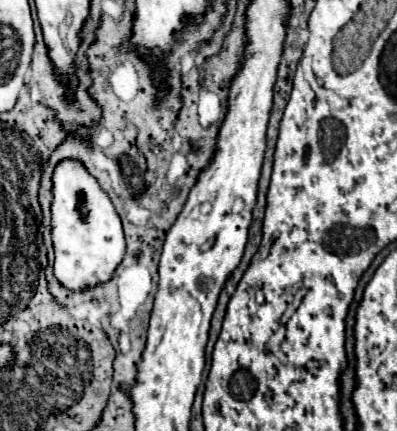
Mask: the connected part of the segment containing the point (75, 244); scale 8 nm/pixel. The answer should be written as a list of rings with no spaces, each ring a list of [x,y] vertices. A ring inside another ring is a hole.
[[[62,160],[52,172],[52,244],[56,250],[54,276],[68,290],[88,290],[92,286],[112,280],[116,268],[120,266],[126,240],[122,230],[122,220],[100,188],[98,180],[88,172],[88,168],[78,160]],[[80,194],[88,194],[88,202],[80,202]],[[88,206],[88,214],[80,214]]]

